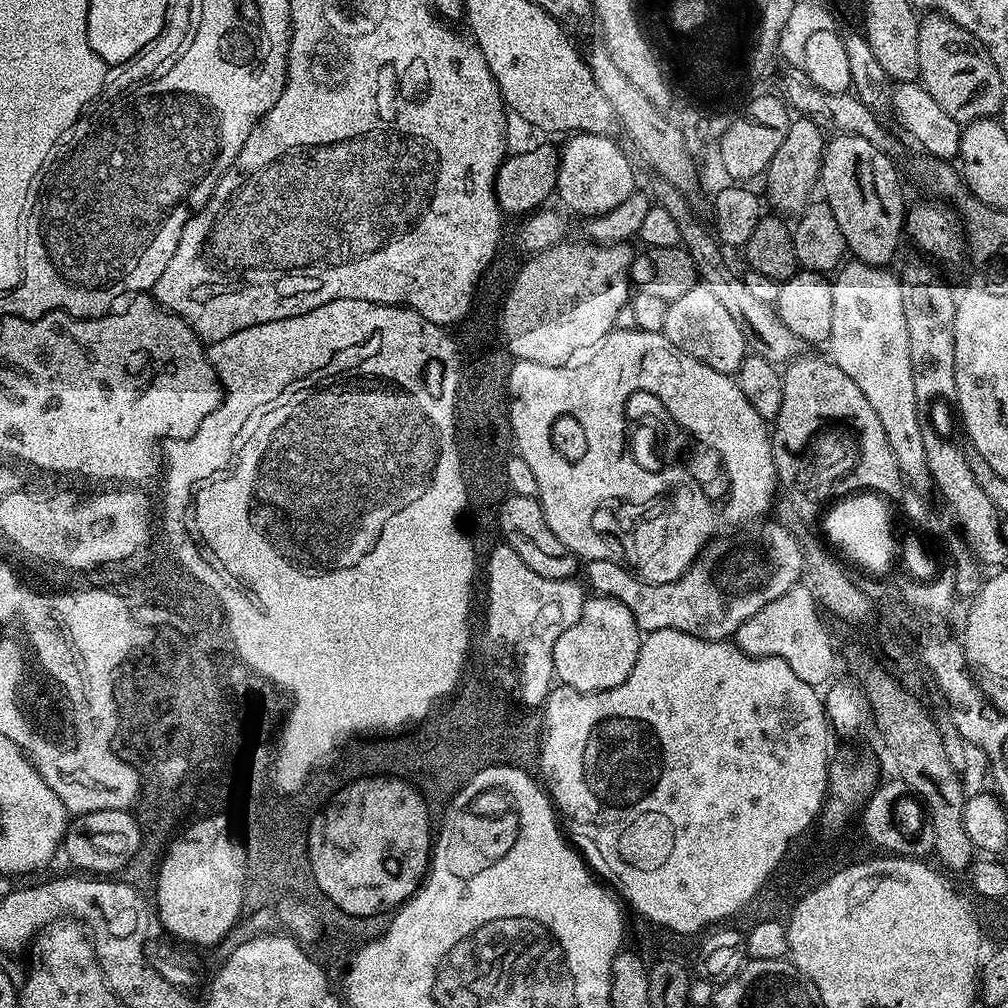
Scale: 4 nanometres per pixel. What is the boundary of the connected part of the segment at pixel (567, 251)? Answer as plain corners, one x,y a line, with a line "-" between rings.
561,242
546,250
527,257
528,261
520,268
520,273
512,280
504,305
498,308
498,332
509,353
516,360
538,362
542,366
563,368
571,356
579,354
583,348
595,349
608,333
616,328
618,310
630,304
630,269
633,249
623,244
568,244

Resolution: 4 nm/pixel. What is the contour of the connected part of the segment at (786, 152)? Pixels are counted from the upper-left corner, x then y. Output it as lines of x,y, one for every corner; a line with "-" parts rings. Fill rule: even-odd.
796,118
791,121
786,130
786,138
782,138
782,146
778,146
778,154
774,154
774,158
770,158
768,163
768,171
766,179
768,179
768,200
766,196
766,204
768,204
773,213
779,214
781,217
791,218
799,217
800,213
808,207
813,199
812,191
817,191
818,181
820,180
820,164
824,160
824,150
826,147
825,133
814,122
803,118

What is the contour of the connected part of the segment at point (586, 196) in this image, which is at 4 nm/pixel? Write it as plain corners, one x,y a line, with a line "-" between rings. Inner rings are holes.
578,132
567,137
559,149
560,165
555,195
572,212
583,218
601,216
621,202
626,202
634,191
632,164
628,156
612,141
611,135
595,136
593,132

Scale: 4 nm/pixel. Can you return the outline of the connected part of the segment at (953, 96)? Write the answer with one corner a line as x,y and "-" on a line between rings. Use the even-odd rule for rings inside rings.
930,12
925,16
918,32
920,83
938,106
961,124
995,117
1006,88
985,44
943,13

